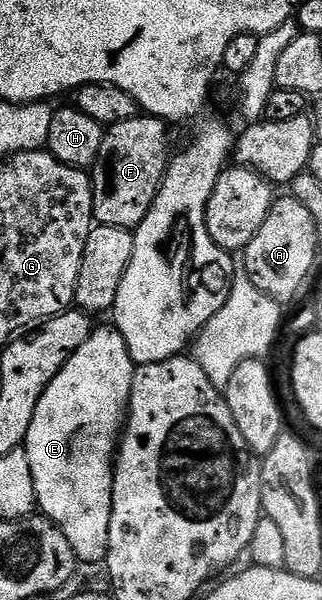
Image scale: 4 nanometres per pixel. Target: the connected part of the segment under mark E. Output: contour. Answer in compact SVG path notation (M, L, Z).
M115 327L93 328L90 339L70 355L70 359L58 371L58 375L46 387L34 420L24 440L23 449L30 459L30 471L34 475L34 491L39 512L54 522L66 535L70 547L74 547L77 562L96 565L108 556L110 543L110 511L112 510L112 474L118 442L126 424L128 400L132 397L132 377L136 374L126 339L122 339Z

